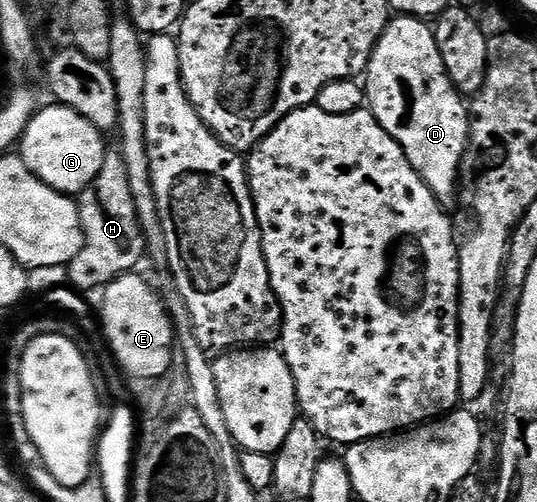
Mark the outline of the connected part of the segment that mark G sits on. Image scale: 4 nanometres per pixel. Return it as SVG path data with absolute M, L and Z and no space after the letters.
M51 103L37 108L18 142L18 155L29 171L59 193L79 195L92 183L104 162L105 134L70 107Z

